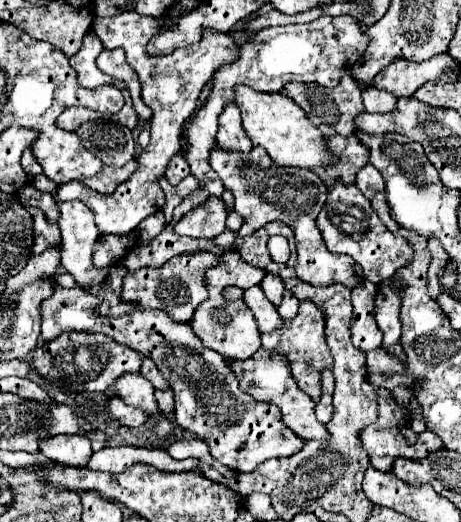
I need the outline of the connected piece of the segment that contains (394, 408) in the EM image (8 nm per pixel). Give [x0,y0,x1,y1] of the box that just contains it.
[360,388,442,472]

